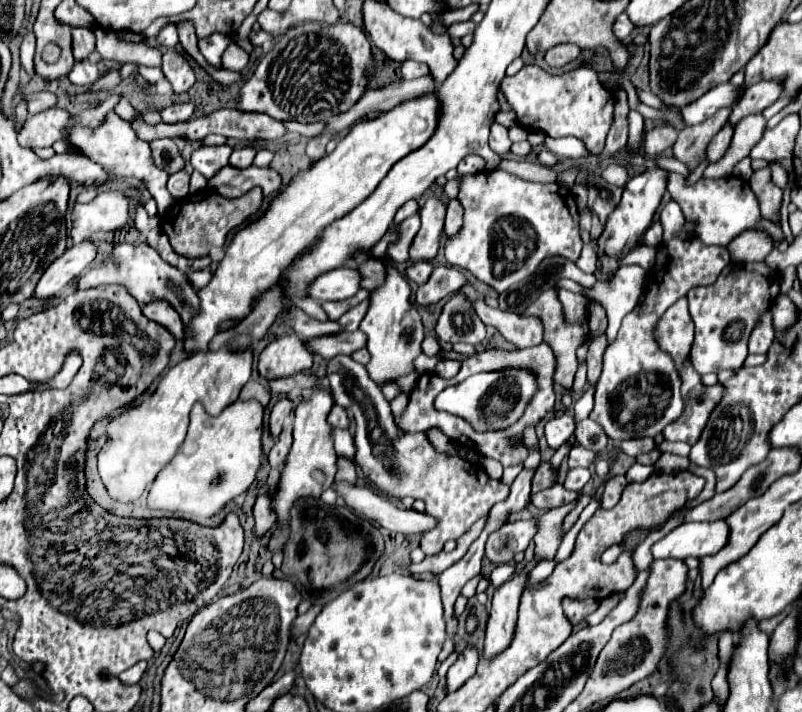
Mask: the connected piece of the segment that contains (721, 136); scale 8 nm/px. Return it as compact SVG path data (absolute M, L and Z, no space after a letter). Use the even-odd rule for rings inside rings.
M725 124L721 128L721 132L709 142L709 146L707 146L707 160L709 160L709 164L713 164L715 160L723 158L723 152L727 152L727 148L731 146L731 136L733 136L733 126Z

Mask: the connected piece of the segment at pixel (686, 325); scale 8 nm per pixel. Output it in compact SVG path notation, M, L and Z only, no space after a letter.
M685 296L679 298L679 302L663 314L657 328L659 328L657 340L661 344L661 350L667 350L673 356L677 370L681 370L681 362L691 350L691 342L693 342L693 324L687 312Z

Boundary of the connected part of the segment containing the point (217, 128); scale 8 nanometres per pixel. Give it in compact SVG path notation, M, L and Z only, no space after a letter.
M223 108L223 110L215 110L209 116L203 118L193 118L191 122L181 122L181 124L147 124L141 114L131 122L131 128L135 130L137 138L149 142L149 140L157 140L157 138L183 138L183 140L191 140L191 142L199 142L209 134L221 134L229 140L235 142L257 142L257 140L277 140L285 134L285 128L279 120L267 116L267 114L259 114L259 112L239 112L239 108Z

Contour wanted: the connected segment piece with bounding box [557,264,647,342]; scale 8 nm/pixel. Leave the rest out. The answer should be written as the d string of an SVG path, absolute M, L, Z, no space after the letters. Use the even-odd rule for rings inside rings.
M631 264L631 266L619 268L619 274L611 276L609 282L597 280L591 288L581 286L575 280L565 280L565 278L559 280L557 286L567 288L571 292L579 292L589 302L597 302L607 310L609 328L607 328L605 334L611 342L615 338L619 326L621 326L621 320L637 306L637 300L639 300L641 292L645 290L647 270L643 266Z

